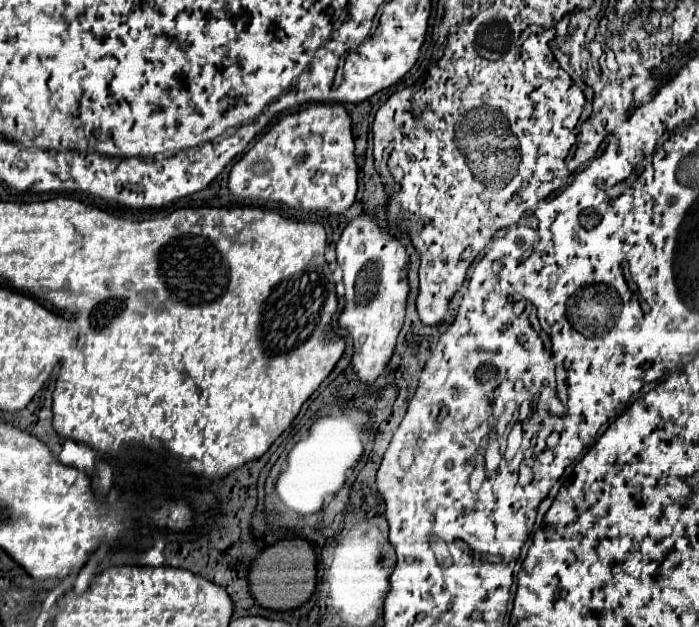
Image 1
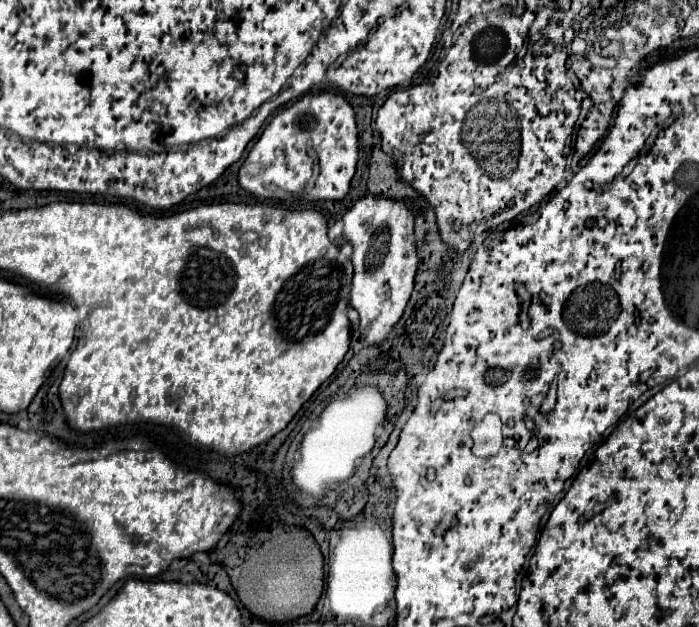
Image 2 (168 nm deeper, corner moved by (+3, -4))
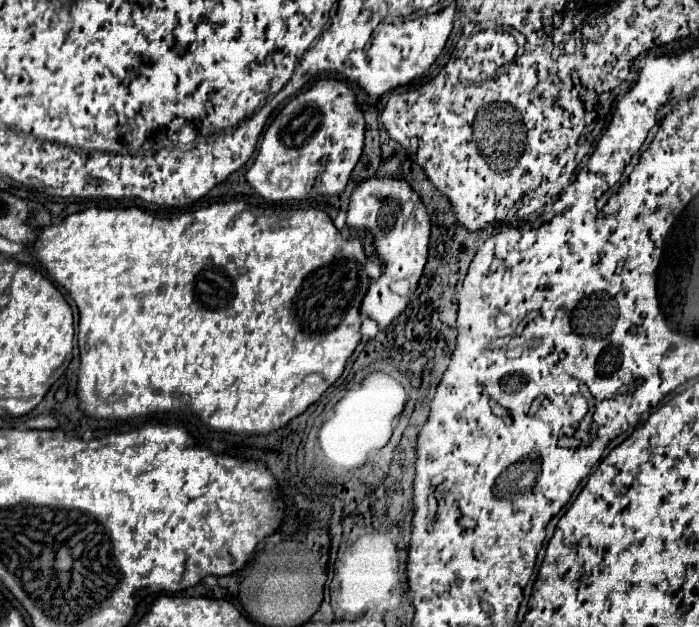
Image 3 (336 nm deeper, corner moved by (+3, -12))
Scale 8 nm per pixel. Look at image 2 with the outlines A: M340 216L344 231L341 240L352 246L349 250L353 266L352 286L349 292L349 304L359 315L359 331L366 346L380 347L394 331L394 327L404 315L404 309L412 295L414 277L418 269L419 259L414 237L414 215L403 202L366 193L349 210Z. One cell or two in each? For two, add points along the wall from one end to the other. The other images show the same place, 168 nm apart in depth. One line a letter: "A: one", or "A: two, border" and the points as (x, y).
A: one

